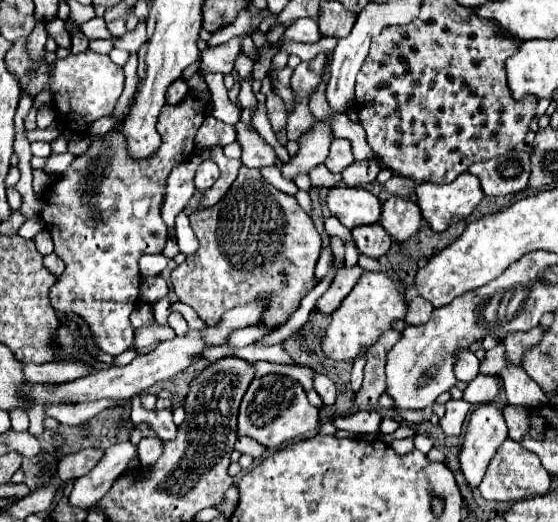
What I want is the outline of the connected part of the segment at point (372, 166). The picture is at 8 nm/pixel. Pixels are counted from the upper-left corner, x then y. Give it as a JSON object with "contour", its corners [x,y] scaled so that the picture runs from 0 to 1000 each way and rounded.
{"contour":[[[634,308],[627,320],[613,328],[613,347],[631,358],[649,358],[656,351],[667,351],[677,328],[681,320],[674,308]]]}

